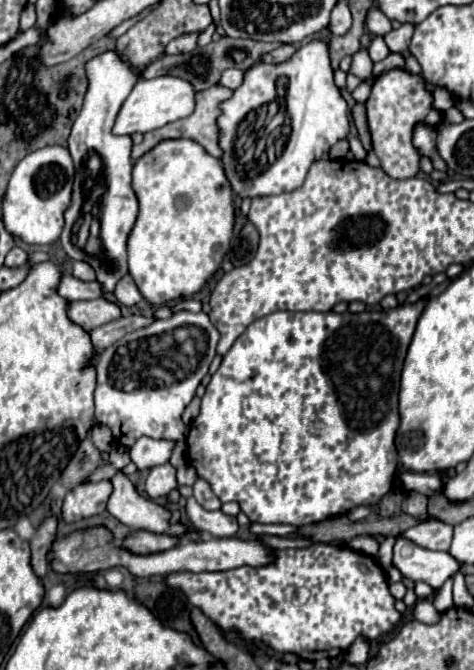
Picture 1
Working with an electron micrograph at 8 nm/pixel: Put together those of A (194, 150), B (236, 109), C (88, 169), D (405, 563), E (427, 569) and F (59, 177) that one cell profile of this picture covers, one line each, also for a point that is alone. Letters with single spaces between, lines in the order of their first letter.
A
B
C
D E
F

